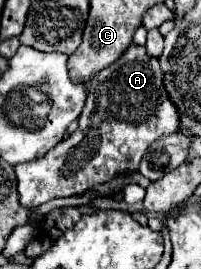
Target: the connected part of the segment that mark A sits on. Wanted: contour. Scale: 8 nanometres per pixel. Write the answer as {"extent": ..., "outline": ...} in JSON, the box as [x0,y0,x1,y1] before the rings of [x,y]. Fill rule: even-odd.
{"extent":[17,44,179,208],"outline":[[[131,44],[125,54],[121,54],[121,60],[115,60],[109,68],[103,68],[97,72],[93,80],[87,84],[87,102],[79,116],[79,128],[69,134],[57,148],[49,150],[45,156],[31,160],[29,164],[17,164],[17,188],[19,188],[19,200],[21,206],[37,208],[53,198],[67,198],[75,194],[83,194],[99,184],[111,182],[115,176],[125,172],[137,172],[137,166],[147,150],[147,146],[157,140],[159,136],[167,136],[179,130],[179,116],[175,104],[169,100],[169,94],[163,86],[163,72],[159,66],[159,60],[153,60],[145,52],[145,46]]]}

